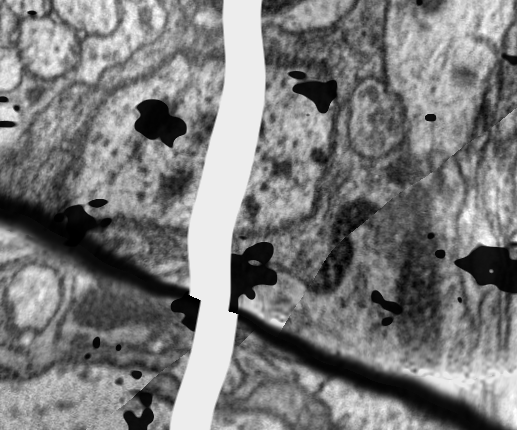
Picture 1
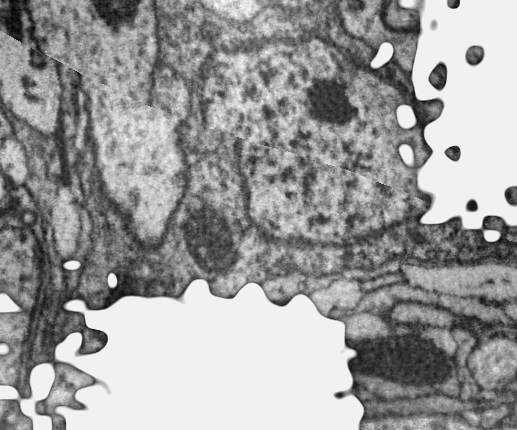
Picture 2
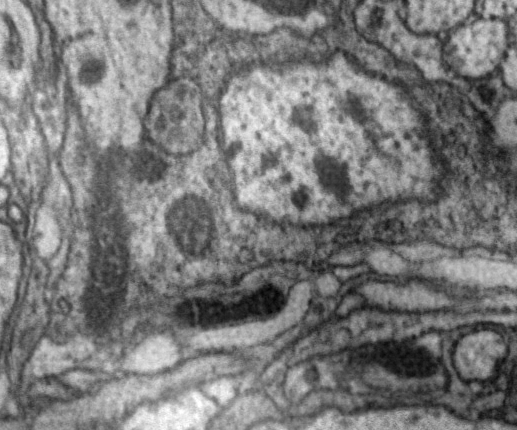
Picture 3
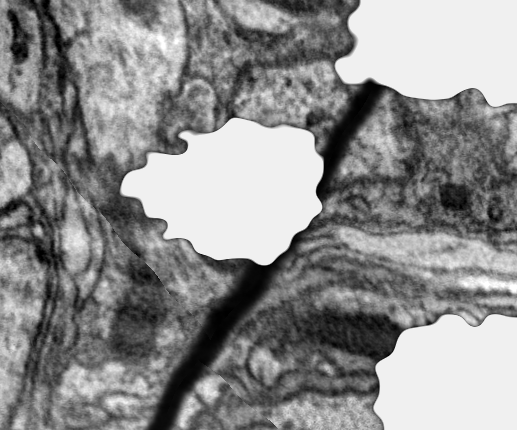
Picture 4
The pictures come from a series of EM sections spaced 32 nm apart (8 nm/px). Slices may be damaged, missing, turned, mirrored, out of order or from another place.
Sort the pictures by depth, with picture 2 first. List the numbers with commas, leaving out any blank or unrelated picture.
2, 4, 1, 3

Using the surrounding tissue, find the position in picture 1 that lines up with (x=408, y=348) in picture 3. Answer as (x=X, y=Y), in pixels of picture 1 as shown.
(x=104, y=294)

